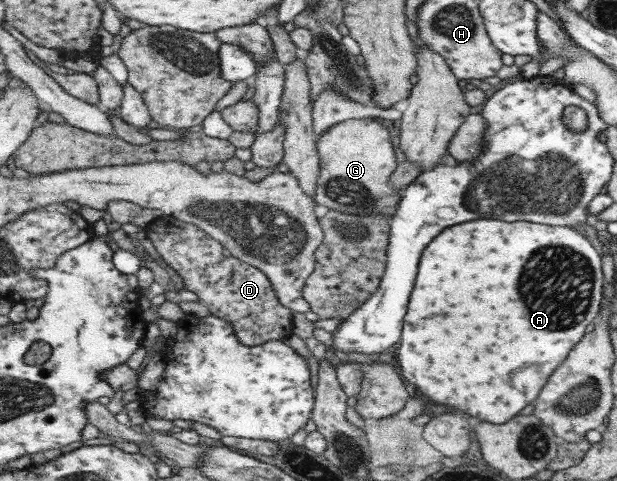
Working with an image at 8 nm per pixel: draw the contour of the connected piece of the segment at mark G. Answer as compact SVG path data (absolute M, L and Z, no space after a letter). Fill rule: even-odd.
M350 119L327 129L317 138L321 156L321 178L316 191L317 205L350 215L383 215L391 219L405 190L392 187L392 176L400 167L389 129L377 119Z

